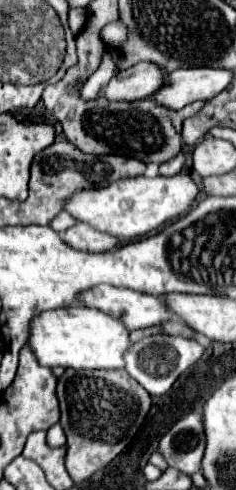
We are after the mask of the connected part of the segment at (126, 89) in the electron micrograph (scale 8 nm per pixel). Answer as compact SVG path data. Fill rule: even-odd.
M137 63L129 69L119 71L109 85L99 93L115 101L137 101L147 99L165 85L167 71L155 63Z

